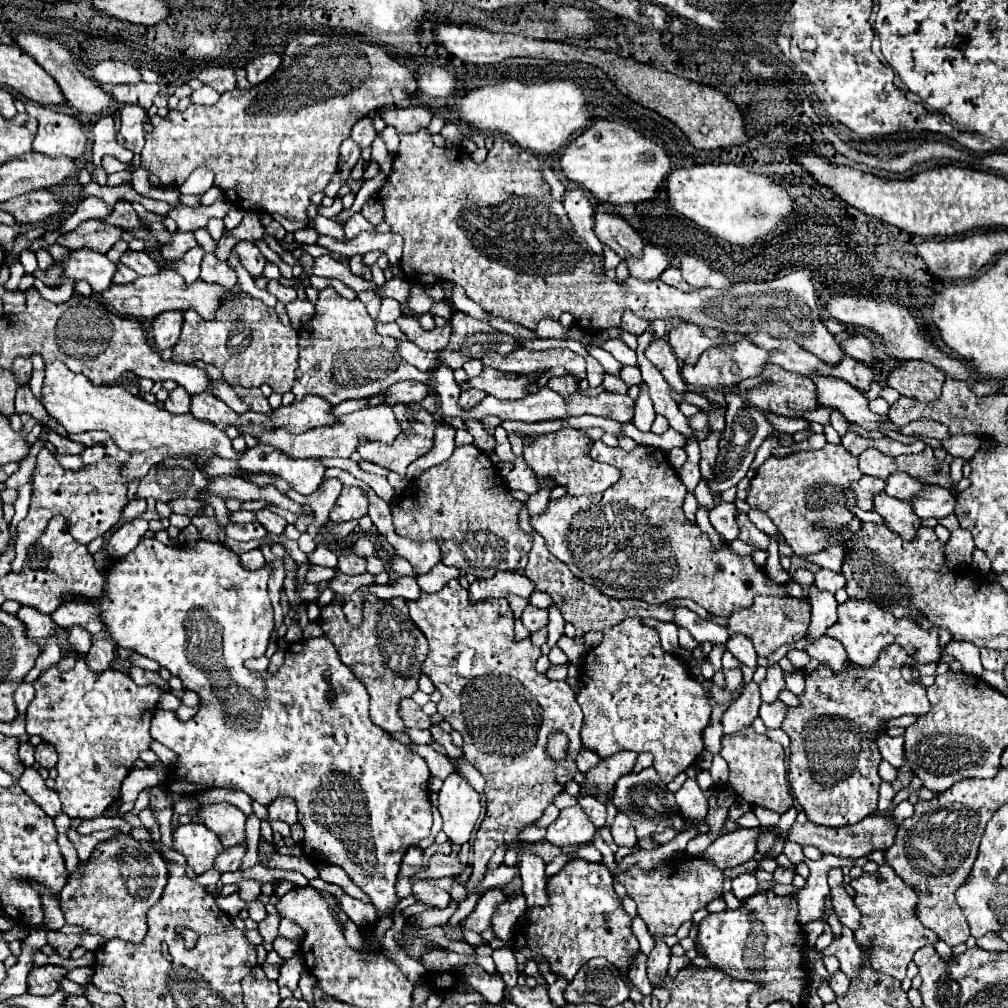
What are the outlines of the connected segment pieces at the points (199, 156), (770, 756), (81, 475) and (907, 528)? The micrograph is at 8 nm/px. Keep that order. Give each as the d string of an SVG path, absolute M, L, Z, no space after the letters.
M306 33L286 47L282 67L278 67L268 83L228 91L210 107L190 105L182 113L170 111L168 119L152 117L154 133L146 135L142 167L158 175L164 187L180 187L196 167L206 165L216 175L216 187L234 207L270 215L280 213L288 219L306 221L310 195L322 191L338 171L338 149L350 135L354 123L384 105L398 105L414 91L414 75L378 45L330 45L322 35Z
M752 727L742 729L736 735L724 735L720 755L726 759L730 767L730 783L736 783L736 793L740 799L748 801L750 805L760 805L764 809L786 813L794 805L794 797L790 797L790 785L786 777L786 763L784 763L784 749L780 743L770 741L766 735L754 733Z
M44 447L38 453L36 469L34 469L34 491L32 491L32 503L30 511L24 521L18 523L18 539L16 539L16 559L12 563L12 571L20 571L22 563L26 559L26 547L42 535L46 529L46 523L54 515L64 515L70 523L70 533L78 543L90 543L92 539L104 535L110 531L118 521L120 513L128 505L128 481L122 477L120 467L124 463L114 457L104 457L98 463L90 467L82 467L80 471L62 469L62 465L56 461L56 457Z
M878 493L878 495L874 495L874 511L878 515L882 515L884 525L890 531L898 533L904 541L914 539L914 535L920 527L920 519L914 515L912 505L908 501L888 497L886 493Z

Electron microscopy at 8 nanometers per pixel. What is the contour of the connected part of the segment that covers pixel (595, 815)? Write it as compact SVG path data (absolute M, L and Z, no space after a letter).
M580 797L578 805L584 809L584 813L590 817L590 821L600 829L606 821L606 807L596 797Z

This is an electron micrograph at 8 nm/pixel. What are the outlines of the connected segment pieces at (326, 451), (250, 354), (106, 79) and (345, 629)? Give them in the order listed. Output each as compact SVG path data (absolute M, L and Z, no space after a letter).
M386 405L380 407L368 407L368 409L360 409L348 415L342 415L336 419L334 425L330 427L316 427L312 431L306 431L302 435L290 435L288 431L262 431L262 439L258 439L260 443L270 443L274 447L278 447L282 453L298 459L298 457L350 457L356 451L356 439L360 433L366 433L368 439L376 439L376 441L394 441L394 437L400 433L400 425L394 417L394 411Z
M236 299L238 305L234 317L226 317L224 321L206 321L196 311L186 311L180 341L172 349L172 361L186 365L202 361L218 367L228 385L260 387L266 383L272 391L284 395L292 389L294 373L298 369L298 331L282 325L276 311L268 305L262 303L262 309L256 311L246 307L246 301L256 299Z
M102 61L94 67L92 79L100 83L102 87L106 85L124 85L124 83L140 83L140 73L122 61Z
M368 595L364 603L364 623L360 627L352 627L342 613L342 603L334 599L330 605L322 607L318 625L334 643L340 661L366 687L370 695L372 723L388 733L406 731L406 725L398 715L398 705L404 697L412 697L412 693L418 691L418 679L422 675L420 665L428 653L428 641L410 619L408 603L404 599L382 601L374 595Z

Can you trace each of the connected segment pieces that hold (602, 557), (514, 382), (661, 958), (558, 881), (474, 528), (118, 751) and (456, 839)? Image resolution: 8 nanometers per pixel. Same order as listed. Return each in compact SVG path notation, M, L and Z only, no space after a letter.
M596 441L592 445L590 457L600 463L616 465L620 469L618 483L598 495L564 495L556 501L550 501L544 513L530 519L534 531L546 539L550 553L566 563L578 579L598 587L604 595L614 599L632 597L654 605L662 605L678 597L692 599L718 617L730 617L734 611L750 607L756 595L786 595L784 587L770 581L768 575L758 565L754 565L752 557L734 555L728 543L718 551L712 551L708 535L684 517L682 501L686 487L664 451L646 445L638 445L634 451L624 451L620 447L606 447L602 441Z
M484 367L478 377L466 379L460 389L470 391L470 389L480 389L486 395L492 395L496 399L522 399L526 395L526 385L538 381L540 375L534 375L534 379L518 379L518 375L502 375L502 371L494 371L492 367Z
M680 859L676 863L658 867L656 871L650 873L638 867L632 867L626 873L614 871L614 877L626 887L628 897L636 901L638 915L644 919L648 931L656 941L654 951L648 955L648 979L654 987L658 987L670 963L670 947L662 943L662 937L668 933L676 933L676 929L684 921L692 921L694 911L706 907L712 899L718 899L722 895L722 885L724 885L722 871L702 859Z
M574 859L564 865L554 877L548 879L548 903L542 907L526 909L524 917L514 925L514 957L518 973L524 971L528 961L544 959L552 973L564 977L566 981L574 979L578 969L588 963L592 957L606 957L622 975L628 973L632 959L638 955L638 939L632 933L632 917L622 909L622 903L612 887L612 873L602 863L588 863L586 859Z
M462 445L454 449L448 461L410 481L392 505L392 517L400 537L436 541L444 565L458 567L476 579L490 579L498 571L516 571L518 561L532 549L532 537L518 525L520 507L522 503L510 495L506 481L492 467L488 455L476 445Z
M84 657L78 659L76 667L68 673L60 673L58 667L50 667L46 673L34 681L36 697L28 705L26 711L26 731L30 735L40 735L44 741L52 743L58 751L58 777L54 783L56 793L62 801L62 811L68 817L100 817L106 807L110 807L114 801L118 801L120 785L134 767L134 761L140 757L142 751L150 749L150 721L154 717L158 699L162 691L154 685L138 687L128 675L120 671L104 671L100 675L94 675L88 671Z
M450 773L440 789L440 815L444 819L444 833L452 843L466 843L480 817L480 795L458 775Z

